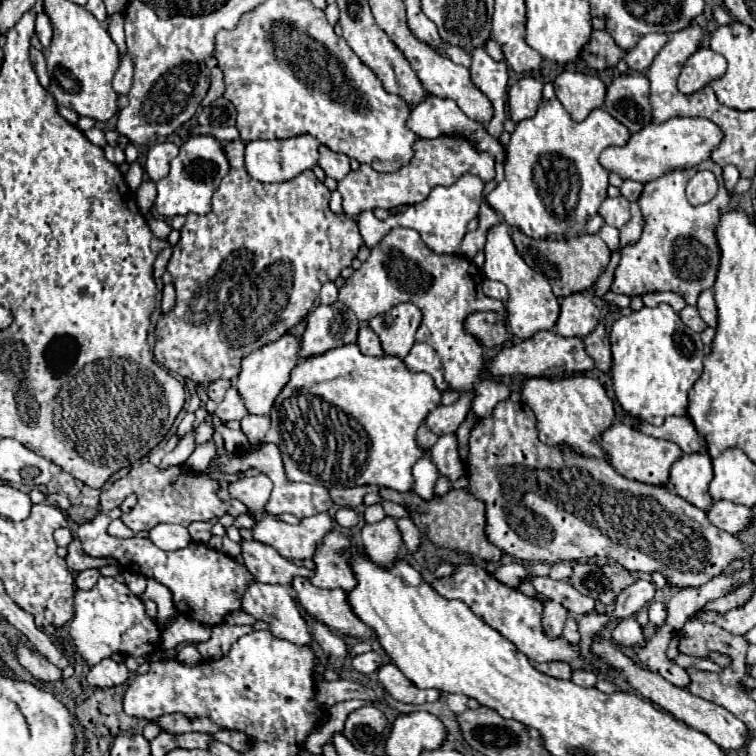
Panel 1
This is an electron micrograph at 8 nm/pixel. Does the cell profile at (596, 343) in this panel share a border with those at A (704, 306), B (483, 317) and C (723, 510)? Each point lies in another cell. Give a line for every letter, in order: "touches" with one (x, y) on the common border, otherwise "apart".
A: apart
B: apart
C: apart

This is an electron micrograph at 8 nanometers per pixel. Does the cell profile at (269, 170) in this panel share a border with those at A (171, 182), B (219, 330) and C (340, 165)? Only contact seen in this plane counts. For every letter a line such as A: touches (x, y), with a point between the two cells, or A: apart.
A: apart
B: touches (268, 182)
C: touches (319, 155)

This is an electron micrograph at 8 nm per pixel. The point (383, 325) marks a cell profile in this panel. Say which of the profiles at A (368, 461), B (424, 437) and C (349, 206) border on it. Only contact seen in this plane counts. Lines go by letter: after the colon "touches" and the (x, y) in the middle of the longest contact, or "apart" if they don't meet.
A: touches (394, 356)
B: apart
C: apart

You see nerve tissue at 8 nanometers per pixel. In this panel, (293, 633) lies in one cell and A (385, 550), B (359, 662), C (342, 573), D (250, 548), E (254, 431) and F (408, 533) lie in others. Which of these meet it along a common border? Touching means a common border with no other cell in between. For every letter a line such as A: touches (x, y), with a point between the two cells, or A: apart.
A: apart
B: apart
C: apart
D: touches (272, 583)
E: apart
F: apart

